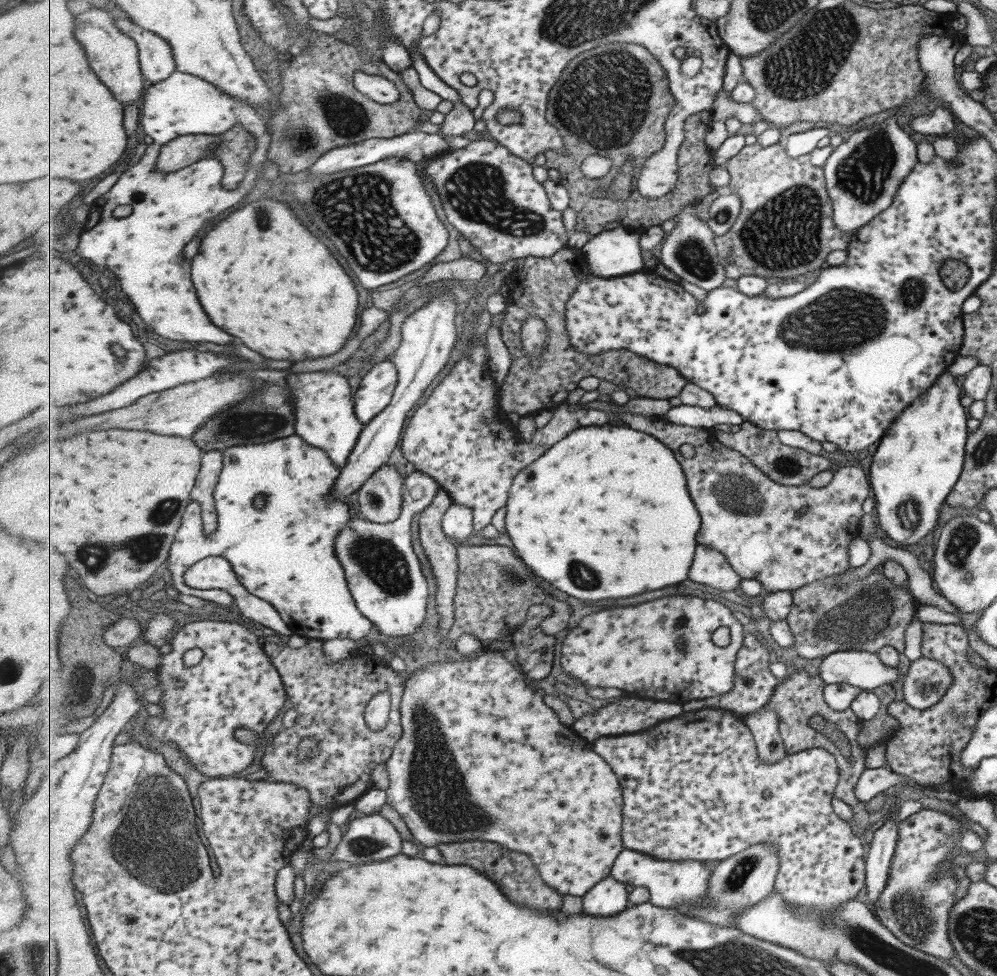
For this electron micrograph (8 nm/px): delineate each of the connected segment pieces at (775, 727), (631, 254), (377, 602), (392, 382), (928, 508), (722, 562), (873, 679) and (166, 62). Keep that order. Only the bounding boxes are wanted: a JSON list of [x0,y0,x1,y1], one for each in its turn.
[[744,708,788,763],[581,227,645,278],[335,470,441,639],[355,360,398,424],[869,371,969,549],[690,544,743,590],[818,651,899,690],[116,19,178,84]]

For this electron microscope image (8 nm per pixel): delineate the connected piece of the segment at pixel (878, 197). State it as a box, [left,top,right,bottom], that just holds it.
[825,115,916,233]

